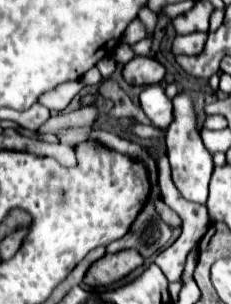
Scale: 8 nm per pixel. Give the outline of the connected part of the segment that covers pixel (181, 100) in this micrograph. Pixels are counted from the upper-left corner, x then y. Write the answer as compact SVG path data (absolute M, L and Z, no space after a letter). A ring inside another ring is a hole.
M181 93L173 99L175 109L175 121L167 129L167 157L173 171L173 183L179 189L179 193L193 203L205 203L207 201L207 185L213 173L213 157L203 145L200 130L197 129L197 121L193 101L190 94Z

